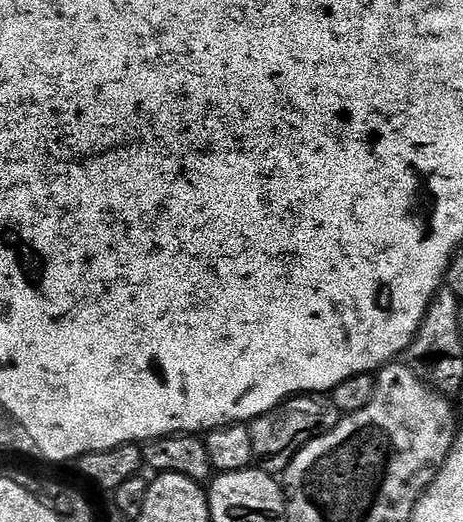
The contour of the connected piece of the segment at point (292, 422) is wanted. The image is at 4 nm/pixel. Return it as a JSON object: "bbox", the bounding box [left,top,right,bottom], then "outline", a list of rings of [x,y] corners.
{"bbox":[248,395,341,474],"outline":[[[297,395],[248,425],[250,443],[254,443],[254,458],[257,462],[264,461],[260,463],[265,473],[283,474],[291,463],[292,456],[315,437],[329,433],[340,422],[341,416],[340,410],[327,396]]]}

